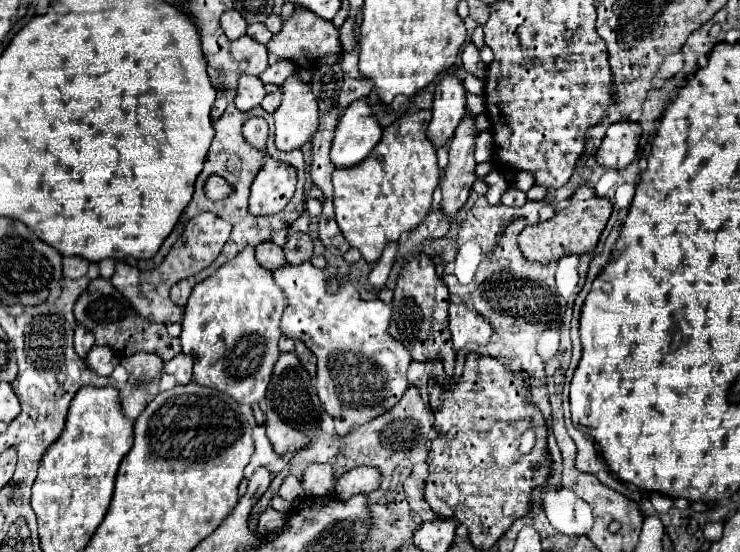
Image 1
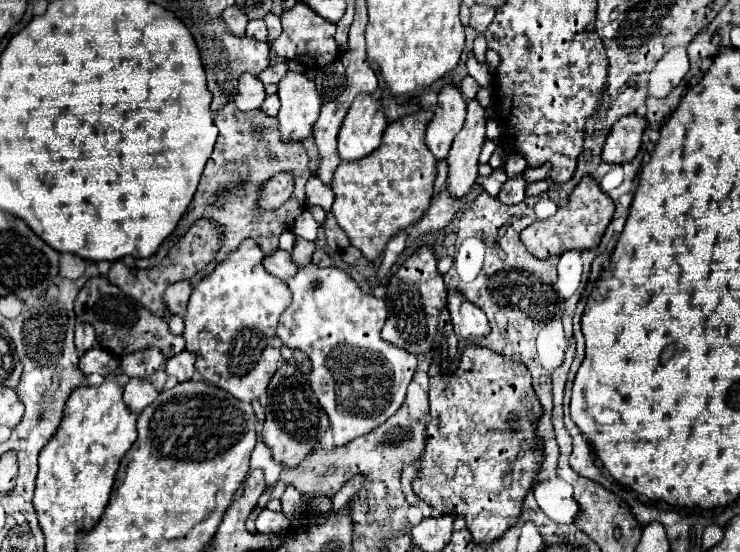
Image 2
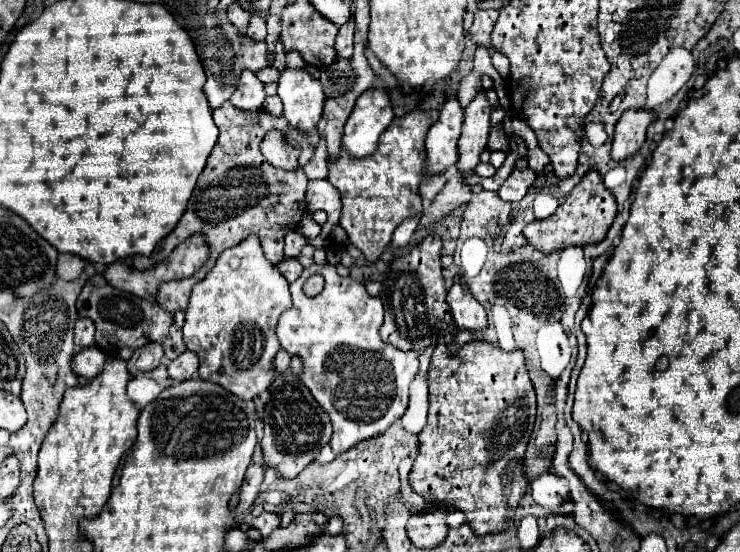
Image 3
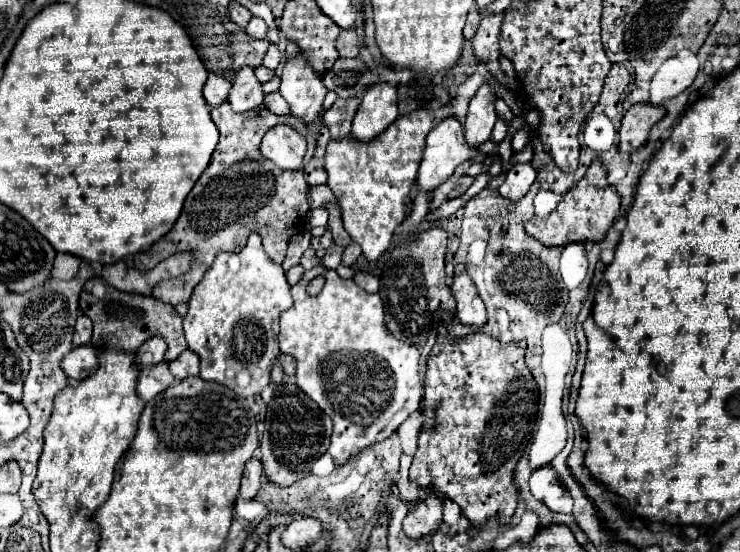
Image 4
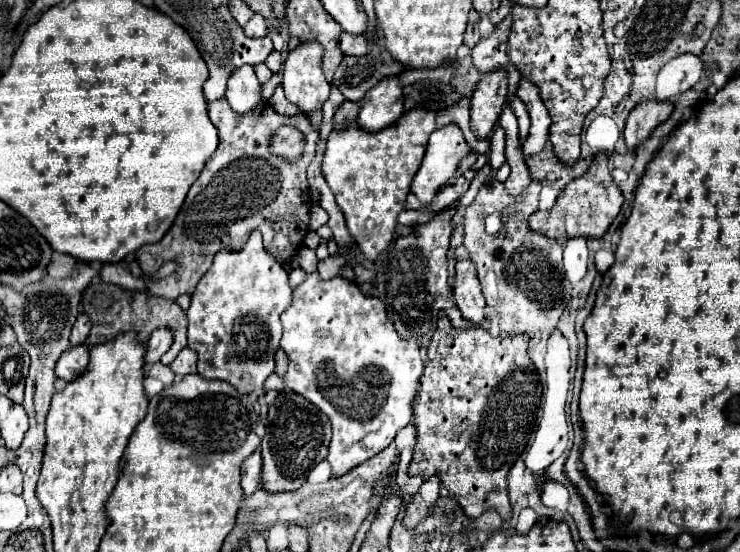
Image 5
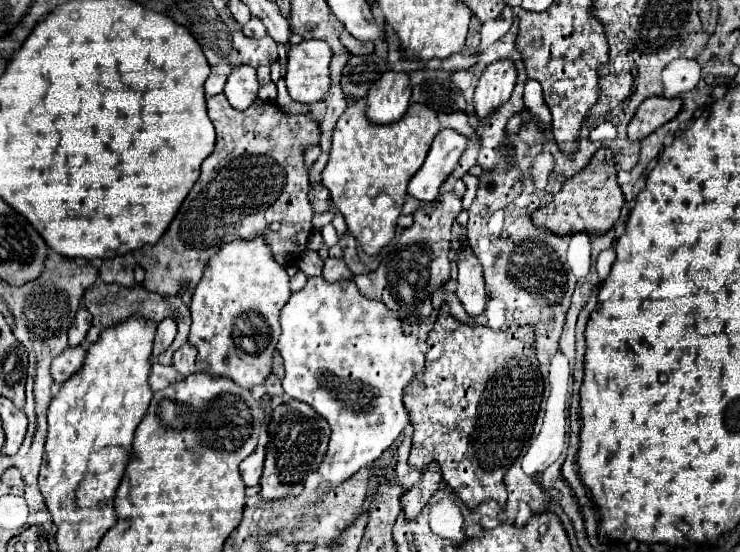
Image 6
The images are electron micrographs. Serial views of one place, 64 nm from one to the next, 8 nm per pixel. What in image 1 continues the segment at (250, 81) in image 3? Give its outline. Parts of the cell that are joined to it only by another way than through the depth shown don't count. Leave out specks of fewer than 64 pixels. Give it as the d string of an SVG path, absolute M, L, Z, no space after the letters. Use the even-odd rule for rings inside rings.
M248 74L240 76L240 80L238 80L238 94L234 98L236 108L246 112L246 110L250 110L254 106L260 106L264 96L266 96L266 92L264 92L264 84L262 84L260 78L248 76Z

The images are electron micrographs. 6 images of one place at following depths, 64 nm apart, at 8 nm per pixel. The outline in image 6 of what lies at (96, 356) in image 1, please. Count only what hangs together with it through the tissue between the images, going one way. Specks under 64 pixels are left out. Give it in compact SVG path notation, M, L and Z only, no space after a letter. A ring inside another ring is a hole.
M82 346L66 348L56 360L52 362L52 378L56 382L66 382L70 376L74 376L86 360L86 350Z

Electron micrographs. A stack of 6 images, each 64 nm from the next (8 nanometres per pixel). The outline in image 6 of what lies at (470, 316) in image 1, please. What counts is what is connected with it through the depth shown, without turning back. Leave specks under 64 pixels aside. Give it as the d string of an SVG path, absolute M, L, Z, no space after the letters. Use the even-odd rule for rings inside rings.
M472 252L460 254L458 258L458 288L456 296L466 308L466 312L472 318L478 318L484 312L486 306L486 290L484 290L484 278L482 278L482 266L478 258Z

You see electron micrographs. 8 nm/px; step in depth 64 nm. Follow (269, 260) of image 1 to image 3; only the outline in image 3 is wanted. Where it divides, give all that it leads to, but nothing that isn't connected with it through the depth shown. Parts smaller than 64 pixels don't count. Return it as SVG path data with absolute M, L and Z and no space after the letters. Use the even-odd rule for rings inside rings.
M282 258L276 266L278 266L280 274L282 274L288 282L296 280L296 278L300 276L300 272L302 272L302 264L300 264L296 258Z

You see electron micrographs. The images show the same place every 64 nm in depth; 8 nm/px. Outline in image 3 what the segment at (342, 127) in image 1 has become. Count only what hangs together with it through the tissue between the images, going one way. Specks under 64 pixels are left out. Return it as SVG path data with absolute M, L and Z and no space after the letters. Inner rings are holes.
M376 86L364 92L346 120L342 134L342 148L354 156L362 158L376 150L380 134L390 126L394 114L384 88Z

